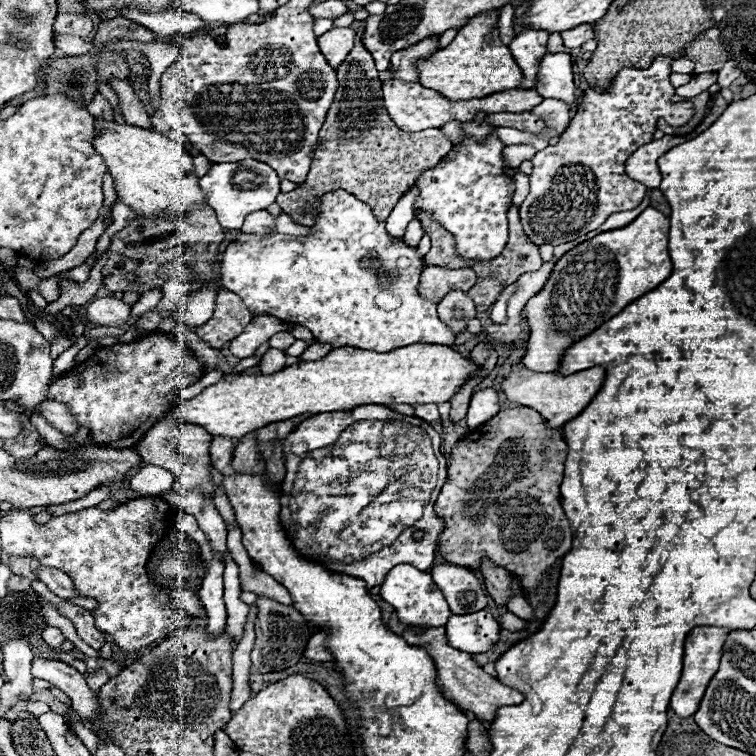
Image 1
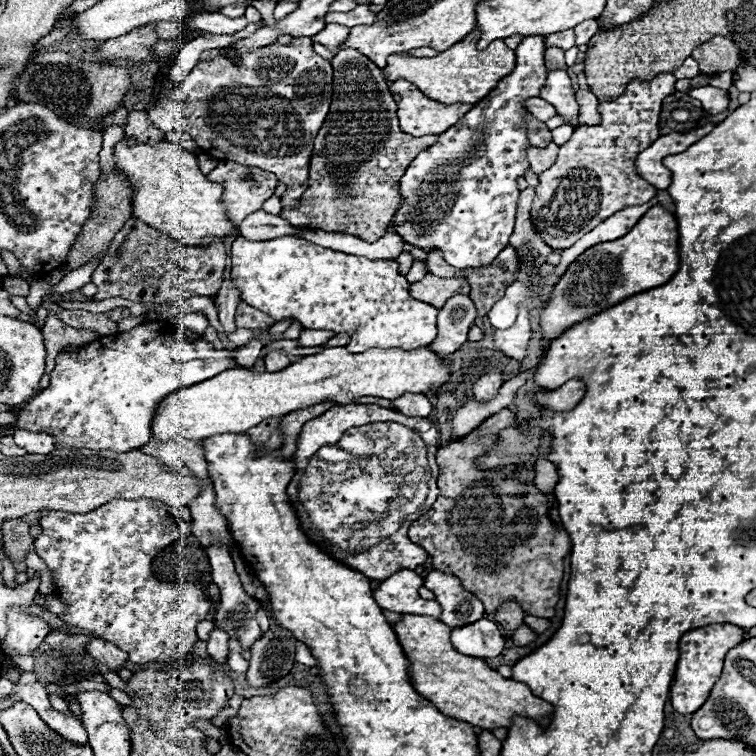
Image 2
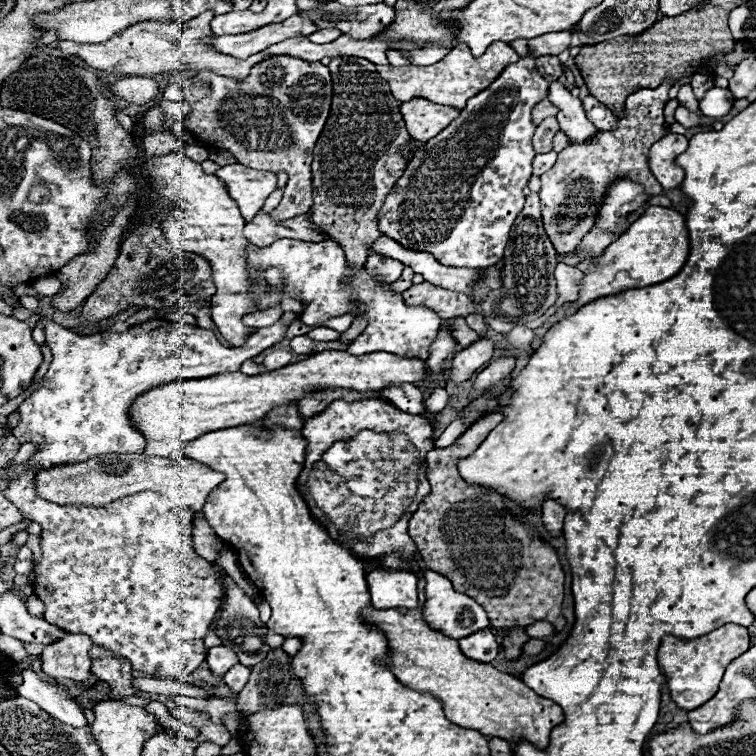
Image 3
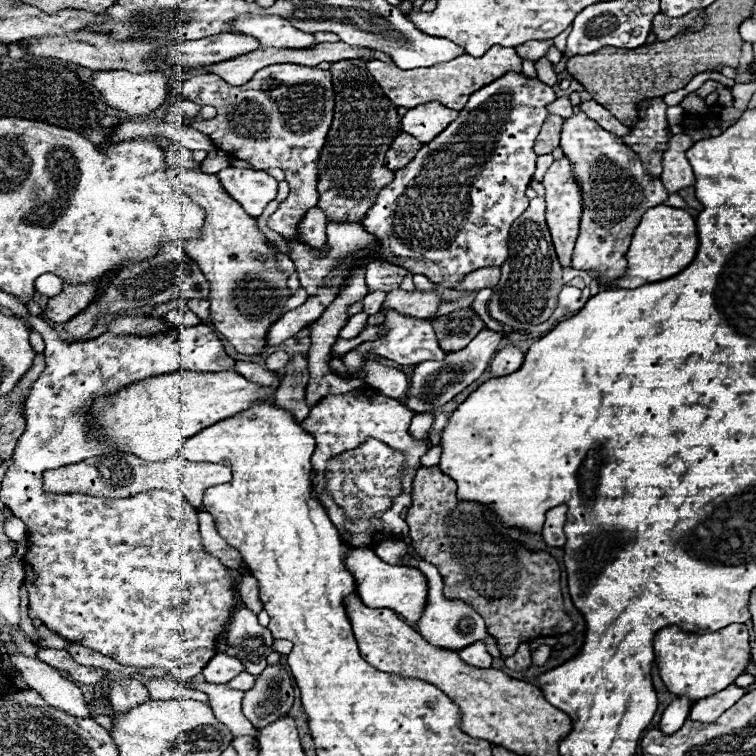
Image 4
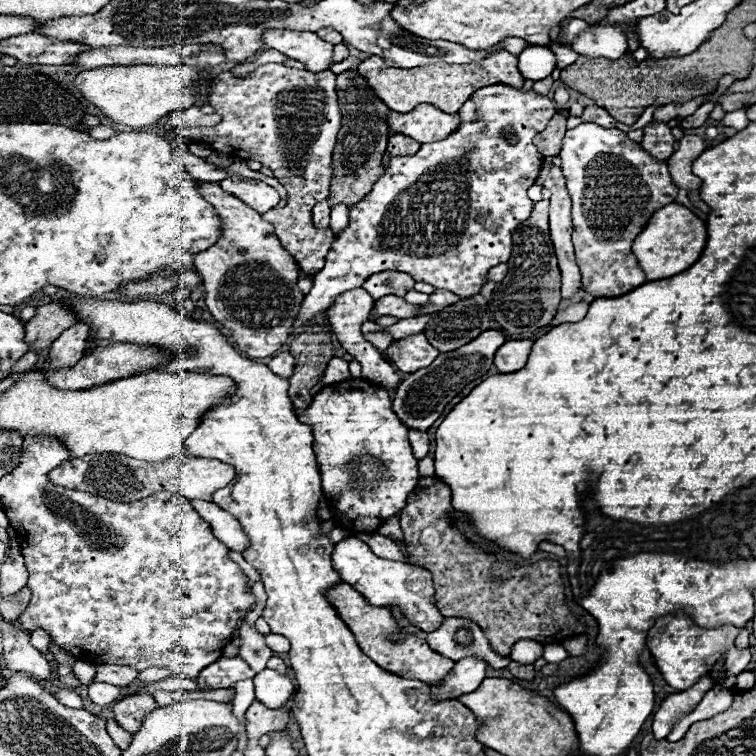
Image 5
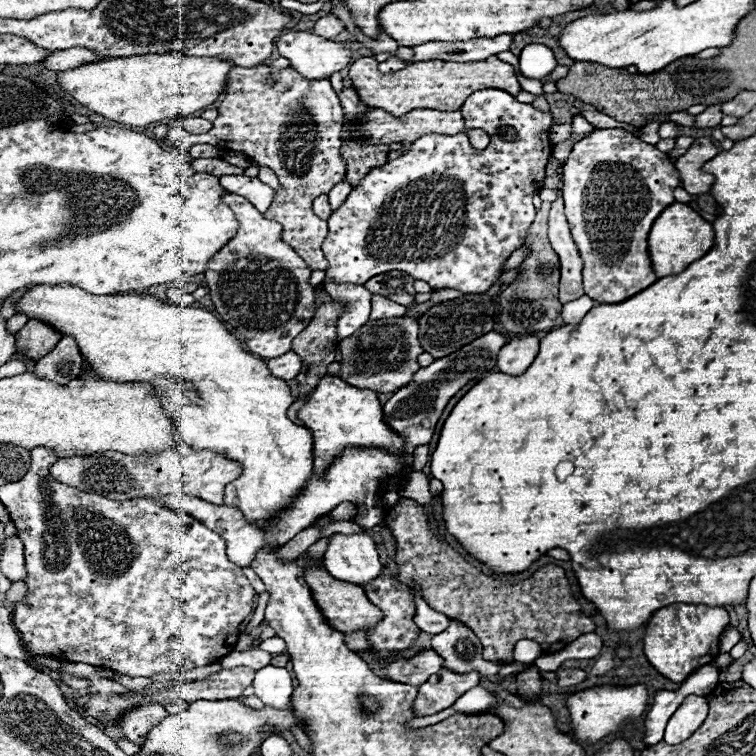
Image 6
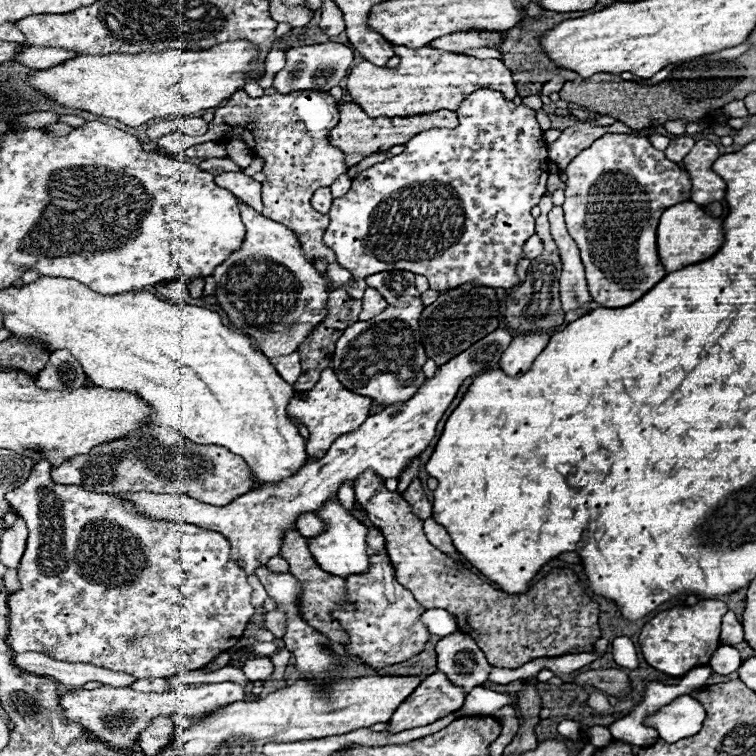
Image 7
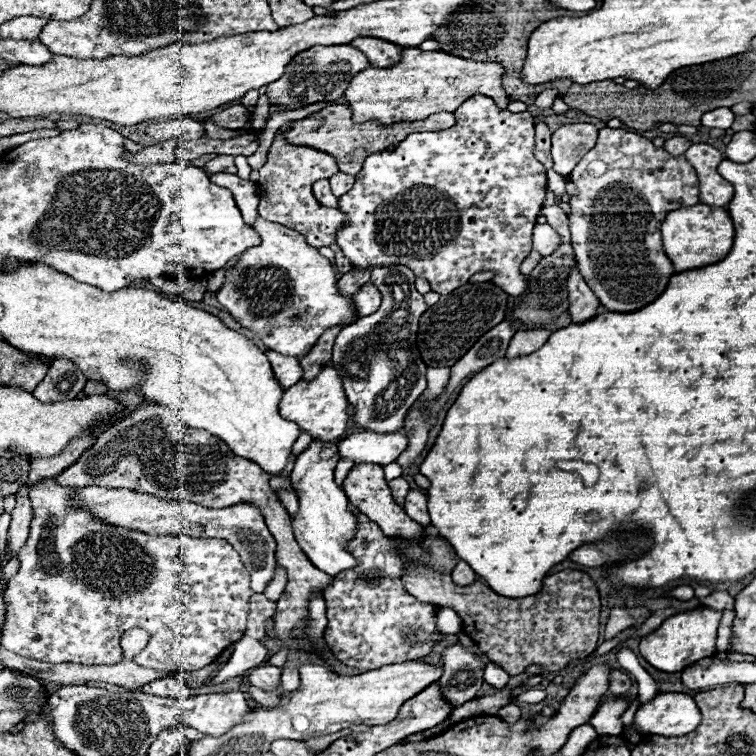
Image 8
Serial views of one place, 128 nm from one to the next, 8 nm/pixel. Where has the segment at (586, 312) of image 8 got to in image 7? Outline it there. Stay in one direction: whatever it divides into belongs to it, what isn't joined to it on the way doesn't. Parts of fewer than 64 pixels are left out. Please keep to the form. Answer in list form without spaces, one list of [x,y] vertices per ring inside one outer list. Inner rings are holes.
[[[554,206],[548,212],[548,220],[550,220],[550,230],[552,230],[552,238],[560,250],[562,256],[562,276],[560,276],[560,300],[562,300],[562,308],[564,312],[570,310],[578,310],[582,306],[586,306],[588,302],[592,302],[592,296],[588,294],[586,288],[586,278],[584,278],[584,266],[580,260],[580,252],[574,244],[574,240],[568,236],[566,226],[564,226],[564,214],[560,206]]]

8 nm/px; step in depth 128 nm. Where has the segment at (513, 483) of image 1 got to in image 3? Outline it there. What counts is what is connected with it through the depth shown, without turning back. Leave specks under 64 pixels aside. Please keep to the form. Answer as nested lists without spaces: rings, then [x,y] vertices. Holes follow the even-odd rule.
[[[488,414],[486,418],[472,424],[452,446],[428,452],[426,478],[430,482],[430,494],[412,514],[408,534],[414,538],[418,552],[430,570],[446,576],[456,592],[468,594],[470,598],[478,600],[478,604],[482,604],[490,618],[490,628],[500,636],[506,636],[506,630],[510,628],[528,628],[534,622],[550,622],[558,632],[566,626],[566,620],[558,608],[558,604],[562,606],[564,572],[556,550],[544,544],[528,524],[522,524],[518,518],[514,518],[500,494],[488,488],[468,486],[456,470],[456,460],[472,454],[478,444],[482,444],[482,440],[490,434],[490,430],[496,428],[496,424],[500,422],[502,414]]]

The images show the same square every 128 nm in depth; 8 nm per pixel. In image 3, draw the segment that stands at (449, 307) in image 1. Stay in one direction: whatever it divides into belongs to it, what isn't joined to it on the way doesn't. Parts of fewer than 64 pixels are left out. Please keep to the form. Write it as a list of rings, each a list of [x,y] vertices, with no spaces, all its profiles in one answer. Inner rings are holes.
[[[440,328],[436,342],[430,348],[430,358],[426,360],[430,372],[432,372],[432,380],[440,380],[440,372],[444,370],[444,360],[456,352],[456,342],[450,334],[450,330]],[[434,388],[434,392],[432,392],[432,394],[428,396],[428,400],[424,402],[424,404],[426,404],[426,412],[424,412],[424,416],[430,418],[430,416],[438,414],[438,412],[446,406],[446,402],[448,402],[448,394],[446,394],[446,390],[444,390],[444,388]]]

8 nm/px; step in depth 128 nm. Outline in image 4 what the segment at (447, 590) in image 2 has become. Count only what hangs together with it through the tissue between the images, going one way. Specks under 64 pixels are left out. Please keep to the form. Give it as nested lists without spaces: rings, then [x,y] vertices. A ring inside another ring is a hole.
[[[420,560],[416,564],[416,568],[420,568],[426,578],[428,578],[428,586],[430,586],[430,596],[428,596],[428,604],[426,604],[426,610],[418,622],[418,632],[434,646],[438,648],[450,648],[454,652],[460,652],[466,644],[474,644],[474,640],[484,640],[488,652],[494,656],[494,658],[500,658],[498,650],[496,650],[496,644],[494,644],[494,638],[486,632],[486,626],[484,626],[484,620],[478,612],[474,612],[468,604],[462,604],[460,600],[446,600],[444,594],[442,594],[442,578],[438,574],[438,570],[430,564],[430,562],[424,562]]]

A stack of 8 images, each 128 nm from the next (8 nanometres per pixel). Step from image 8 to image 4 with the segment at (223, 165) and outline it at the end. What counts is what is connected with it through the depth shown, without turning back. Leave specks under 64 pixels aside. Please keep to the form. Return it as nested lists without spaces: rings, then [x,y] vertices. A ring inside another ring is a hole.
[[[170,144],[166,148],[166,164],[168,164],[168,168],[200,170],[200,164],[196,164],[192,158],[192,150],[184,148],[182,144]]]

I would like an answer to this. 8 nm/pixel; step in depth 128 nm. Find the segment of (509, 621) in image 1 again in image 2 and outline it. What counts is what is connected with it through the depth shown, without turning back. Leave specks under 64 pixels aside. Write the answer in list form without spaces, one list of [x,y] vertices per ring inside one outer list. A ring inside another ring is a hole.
[[[524,624],[522,628],[516,630],[516,634],[514,634],[512,640],[514,640],[516,646],[528,646],[528,644],[532,644],[532,642],[536,640],[536,634],[534,634],[534,632]]]

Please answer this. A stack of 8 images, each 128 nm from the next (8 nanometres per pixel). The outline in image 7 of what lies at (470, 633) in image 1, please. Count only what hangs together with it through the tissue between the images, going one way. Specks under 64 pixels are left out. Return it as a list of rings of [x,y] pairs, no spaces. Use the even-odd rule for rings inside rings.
[[[442,672],[426,676],[426,680],[398,706],[392,714],[386,734],[398,734],[402,730],[428,726],[464,704],[462,688],[454,686]]]

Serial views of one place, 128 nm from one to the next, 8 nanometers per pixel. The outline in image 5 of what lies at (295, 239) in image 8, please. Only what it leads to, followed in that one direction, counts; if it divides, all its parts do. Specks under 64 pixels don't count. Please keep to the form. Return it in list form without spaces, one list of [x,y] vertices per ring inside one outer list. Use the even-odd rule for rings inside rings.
[[[202,182],[200,194],[210,200],[222,218],[220,240],[194,260],[196,272],[204,280],[206,306],[216,322],[230,330],[242,352],[252,358],[272,356],[294,332],[294,316],[298,316],[304,300],[298,288],[302,272],[290,252],[280,244],[274,226],[262,220],[248,204],[222,192],[216,182]]]

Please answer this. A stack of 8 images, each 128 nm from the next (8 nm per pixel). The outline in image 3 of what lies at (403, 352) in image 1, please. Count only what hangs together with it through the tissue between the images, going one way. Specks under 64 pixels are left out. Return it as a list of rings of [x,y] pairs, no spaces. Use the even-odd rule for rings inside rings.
[[[324,350],[308,360],[302,360],[292,366],[284,366],[272,372],[264,372],[258,376],[246,376],[242,372],[224,372],[218,376],[208,376],[202,380],[174,380],[174,384],[160,384],[158,388],[150,388],[150,392],[144,392],[134,400],[134,408],[130,410],[130,420],[134,420],[134,428],[146,436],[146,456],[156,456],[156,458],[168,458],[174,452],[182,450],[190,440],[214,432],[220,428],[230,428],[238,424],[252,424],[256,420],[262,420],[274,406],[300,400],[304,394],[322,390],[322,388],[352,388],[358,392],[368,392],[368,390],[382,390],[386,386],[396,386],[402,382],[422,382],[426,378],[426,362],[424,360],[412,360],[412,358],[402,358],[396,354],[388,352],[372,352],[366,356],[352,356],[342,350]]]

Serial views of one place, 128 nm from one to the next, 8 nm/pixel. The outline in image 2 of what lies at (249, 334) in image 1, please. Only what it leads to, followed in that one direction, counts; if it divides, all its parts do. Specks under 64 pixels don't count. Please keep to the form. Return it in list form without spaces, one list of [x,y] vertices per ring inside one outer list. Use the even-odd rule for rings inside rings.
[[[256,338],[256,340],[250,340],[246,346],[242,346],[238,350],[238,356],[236,356],[236,362],[242,366],[242,368],[252,368],[254,362],[258,360],[260,356],[260,350],[262,350],[262,342]]]

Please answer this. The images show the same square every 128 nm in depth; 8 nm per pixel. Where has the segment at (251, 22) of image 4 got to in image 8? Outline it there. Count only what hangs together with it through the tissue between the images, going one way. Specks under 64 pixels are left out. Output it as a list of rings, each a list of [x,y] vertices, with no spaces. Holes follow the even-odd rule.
[[[350,44],[314,46],[292,58],[282,78],[268,84],[266,96],[270,104],[278,104],[278,108],[288,108],[288,110],[302,110],[308,104],[318,104],[318,102],[336,102],[340,96],[344,96],[350,80],[368,66],[370,66],[368,58]]]

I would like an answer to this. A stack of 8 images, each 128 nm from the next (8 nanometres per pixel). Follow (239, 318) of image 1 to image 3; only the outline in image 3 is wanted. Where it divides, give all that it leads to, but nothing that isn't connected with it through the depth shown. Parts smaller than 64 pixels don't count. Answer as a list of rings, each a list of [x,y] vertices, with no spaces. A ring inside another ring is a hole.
[[[274,306],[274,308],[262,310],[262,312],[254,312],[254,314],[244,316],[244,324],[254,326],[254,328],[266,328],[266,326],[278,322],[282,318],[282,312],[284,312],[282,306]]]

